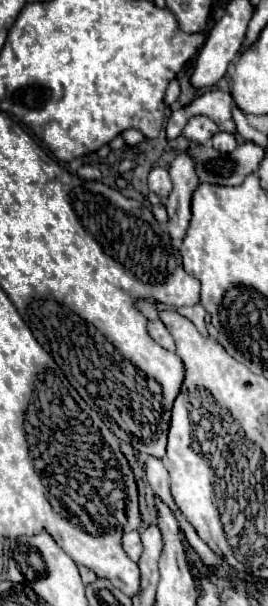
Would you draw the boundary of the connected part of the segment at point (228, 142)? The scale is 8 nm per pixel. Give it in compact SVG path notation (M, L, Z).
M220 131L218 135L212 137L212 145L214 145L214 149L218 149L220 153L230 153L230 151L236 149L238 143L236 143L236 135L226 133L226 131Z

